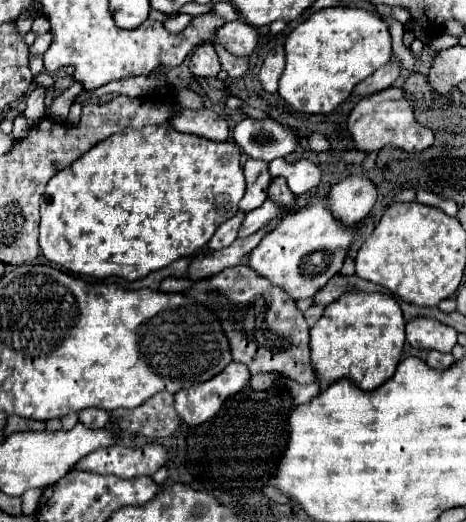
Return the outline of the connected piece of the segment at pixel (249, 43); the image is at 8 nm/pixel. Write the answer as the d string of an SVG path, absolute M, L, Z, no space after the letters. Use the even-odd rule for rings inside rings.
M242 19L226 23L224 27L220 27L216 31L216 39L232 55L238 55L238 57L252 55L252 51L256 47L256 41L258 41L258 35L260 35L260 31L256 27L252 27L252 25L248 25L246 21L242 21Z

